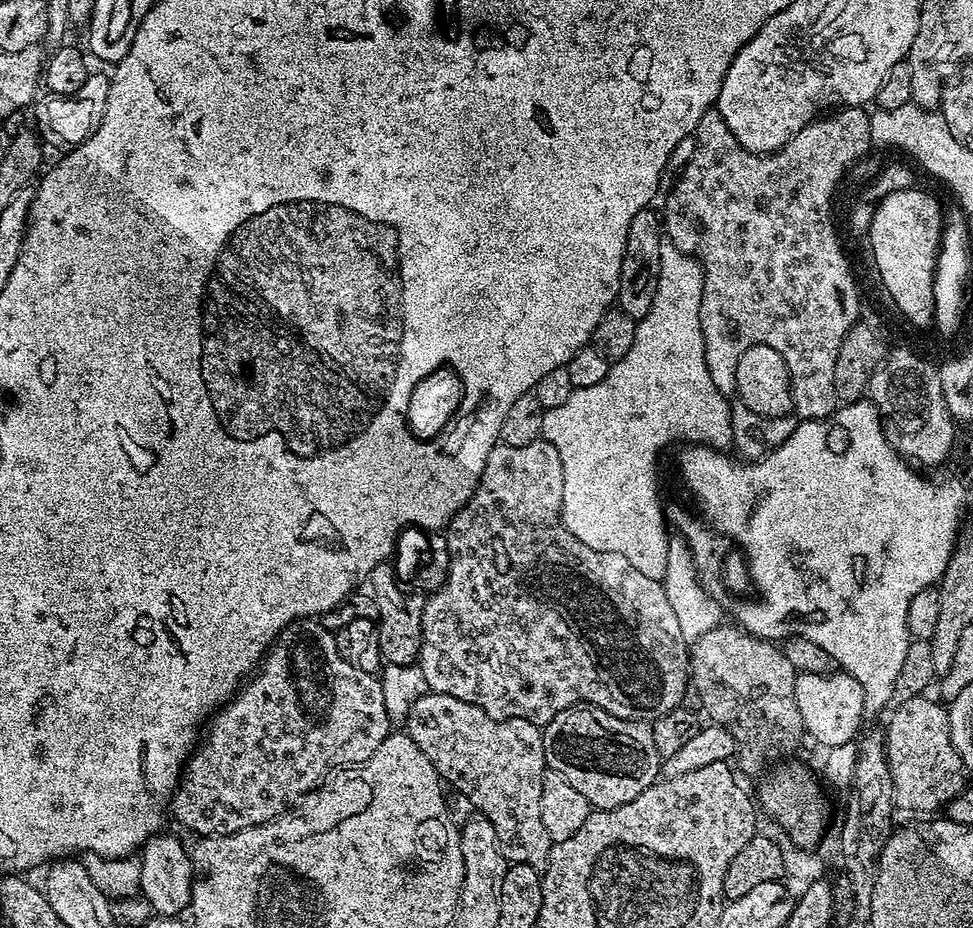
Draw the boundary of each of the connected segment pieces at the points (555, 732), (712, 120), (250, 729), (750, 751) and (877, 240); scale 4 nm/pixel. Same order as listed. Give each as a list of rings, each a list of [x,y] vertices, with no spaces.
[[[577,706],[555,716],[543,725],[542,731],[545,765],[551,771],[562,774],[562,778],[566,778],[566,782],[570,782],[570,786],[574,786],[574,790],[578,790],[578,794],[582,794],[582,798],[586,798],[593,809],[626,806],[626,802],[634,802],[642,790],[657,783],[661,775],[662,758],[658,754],[658,746],[654,746],[654,734],[647,723],[623,720],[601,708]]]
[[[844,106],[823,118],[817,118],[811,124],[802,129],[790,142],[786,142],[784,147],[777,152],[761,154],[746,150],[734,138],[730,126],[722,118],[718,111],[702,114],[694,133],[696,149],[692,152],[692,157],[688,160],[688,165],[684,168],[684,173],[680,176],[680,181],[672,188],[672,193],[668,196],[668,201],[662,207],[662,226],[666,231],[667,239],[678,250],[682,250],[687,256],[692,256],[700,263],[700,269],[704,271],[704,289],[702,290],[702,310],[700,311],[700,325],[702,326],[702,338],[704,339],[704,353],[706,354],[706,366],[710,370],[710,378],[714,386],[718,386],[720,391],[725,394],[735,393],[738,386],[738,362],[742,359],[742,354],[746,350],[752,349],[755,345],[771,346],[778,350],[778,354],[786,360],[791,376],[789,385],[792,388],[791,403],[785,408],[790,418],[788,420],[761,420],[757,416],[752,416],[750,412],[740,403],[732,404],[732,442],[731,447],[737,448],[741,452],[739,455],[744,458],[760,458],[778,447],[787,436],[794,434],[794,430],[807,420],[822,420],[832,415],[837,409],[836,391],[834,390],[834,375],[832,374],[833,360],[836,357],[837,345],[840,344],[840,337],[843,336],[844,329],[851,323],[852,317],[856,312],[856,291],[852,287],[852,275],[845,267],[844,257],[837,248],[836,240],[833,240],[832,227],[829,224],[828,199],[837,195],[840,179],[844,176],[844,171],[851,166],[855,160],[860,160],[868,152],[868,147],[873,147],[872,131],[870,130],[870,116],[863,107]]]
[[[320,622],[290,624],[277,636],[275,644],[268,650],[255,675],[237,691],[236,695],[223,708],[219,709],[211,717],[210,723],[207,725],[207,728],[209,727],[208,733],[206,733],[206,728],[202,736],[202,743],[189,756],[188,763],[185,764],[184,771],[180,777],[180,782],[176,785],[175,792],[172,793],[170,801],[171,819],[173,816],[182,827],[189,828],[192,832],[197,832],[195,835],[200,838],[206,836],[229,836],[235,832],[244,832],[248,828],[258,828],[260,825],[268,824],[272,820],[281,819],[287,813],[284,811],[303,792],[308,792],[311,788],[316,788],[315,790],[323,789],[326,781],[337,770],[348,770],[353,766],[364,766],[371,761],[374,750],[378,750],[378,746],[382,746],[382,742],[390,734],[390,721],[386,714],[386,702],[382,698],[382,686],[375,675],[364,673],[363,670],[356,668],[342,656],[336,644],[336,639],[337,637],[331,631],[324,629]]]
[[[728,622],[721,623],[714,630],[702,634],[702,638],[698,638],[691,645],[691,687],[694,692],[696,688],[696,696],[700,699],[705,714],[709,716],[708,720],[713,725],[723,727],[736,741],[741,773],[744,771],[748,776],[756,776],[760,771],[763,773],[781,758],[791,757],[788,755],[799,746],[800,739],[805,739],[802,710],[798,708],[794,696],[797,675],[797,670],[786,658],[783,647],[777,646],[771,640],[752,636],[743,628]]]
[[[901,186],[881,200],[870,228],[870,254],[876,263],[875,271],[888,280],[890,294],[909,312],[912,320],[928,320],[928,308],[935,287],[936,258],[940,250],[940,237],[943,230],[944,213],[939,204],[928,192]]]

